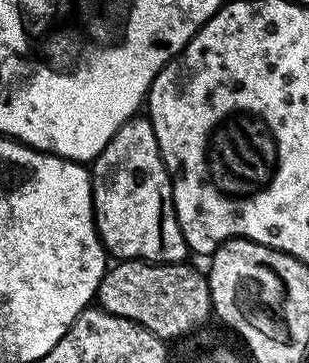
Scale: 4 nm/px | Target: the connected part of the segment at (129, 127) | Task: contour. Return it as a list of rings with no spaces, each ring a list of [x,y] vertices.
[[[136,117],[121,125],[89,170],[95,228],[108,256],[119,261],[142,259],[144,263],[182,263],[188,258],[189,248],[175,212],[171,175],[163,164],[150,118]]]

